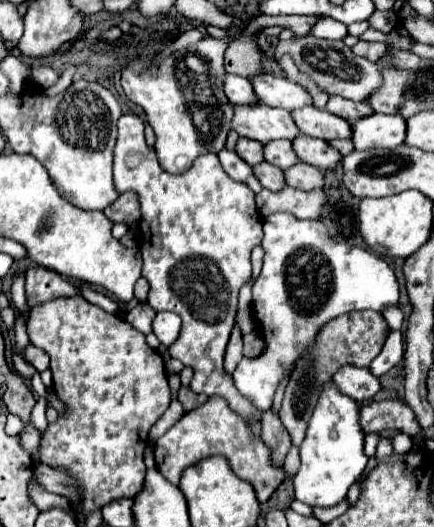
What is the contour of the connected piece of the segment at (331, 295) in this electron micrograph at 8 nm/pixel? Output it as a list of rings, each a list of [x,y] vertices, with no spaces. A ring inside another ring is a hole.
[[[272,213],[264,219],[264,267],[258,281],[252,287],[252,313],[258,325],[258,331],[264,337],[264,351],[258,357],[242,359],[232,373],[234,383],[242,395],[254,401],[258,409],[270,409],[274,393],[282,379],[286,379],[300,355],[304,355],[308,345],[314,343],[318,331],[338,315],[356,311],[356,309],[374,309],[382,311],[386,305],[398,303],[398,281],[394,271],[386,261],[362,247],[350,247],[346,243],[334,241],[322,221],[296,219],[288,213]]]

